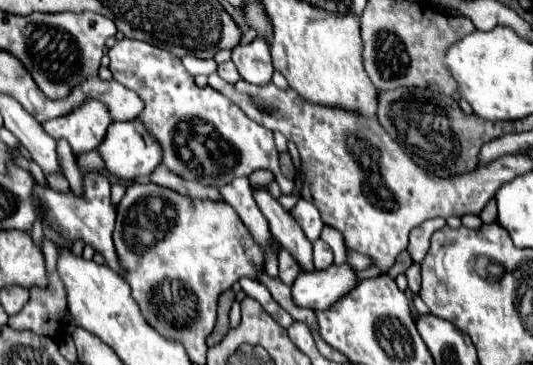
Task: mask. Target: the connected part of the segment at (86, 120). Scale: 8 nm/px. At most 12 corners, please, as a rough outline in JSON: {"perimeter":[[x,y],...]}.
{"perimeter":[[85,98],[67,116],[45,122],[73,154],[95,150],[113,118],[103,102]]}

